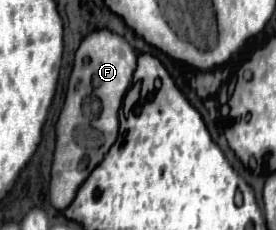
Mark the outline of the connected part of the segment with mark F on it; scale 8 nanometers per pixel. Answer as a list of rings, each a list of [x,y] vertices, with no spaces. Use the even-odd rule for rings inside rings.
[[[107,28],[89,32],[75,54],[77,60],[73,62],[65,104],[55,128],[57,144],[51,168],[49,196],[53,208],[57,210],[65,210],[73,202],[77,188],[91,174],[91,170],[105,158],[105,154],[117,140],[119,134],[117,112],[137,66],[137,52],[129,46],[129,42],[123,36]],[[89,136],[95,136],[95,142],[91,142]]]

